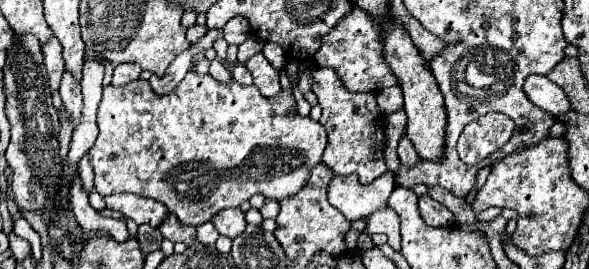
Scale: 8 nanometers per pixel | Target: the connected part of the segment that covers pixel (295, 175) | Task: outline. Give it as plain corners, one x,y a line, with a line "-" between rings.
198,53
194,57
191,71
167,95
155,95
149,89
149,83
143,79
131,81
131,83
121,85
121,87
109,85
103,89
103,99
101,99
99,113
97,113
99,137
93,145
93,149
89,151
89,161
91,161
93,171
95,171
95,191
99,195
105,197
105,195
115,195
115,193
135,193
141,197
149,197
149,199
161,201
173,215
177,215
177,219
181,223
197,227
201,223
211,221
213,213
219,213
221,209
227,209
227,207
239,207
243,201
249,201
255,193
263,193
267,199
277,197
277,201
279,201
279,197
289,197
289,193
297,193
297,189
301,189
301,185
305,185
305,177
309,175
309,169
313,169
313,165
321,163
321,155
323,155
325,145
327,145
325,129
317,121
313,121
311,117
291,115
289,113
291,111
291,99
295,99
295,97
293,97
293,93
289,93
285,89
281,93
277,93
275,97
263,97
255,85
239,85
233,81
231,83
217,83
209,75
197,75
194,71
194,64
201,59
205,59
205,53

